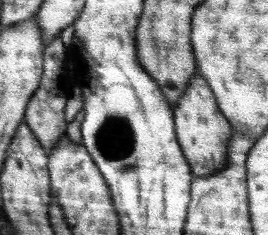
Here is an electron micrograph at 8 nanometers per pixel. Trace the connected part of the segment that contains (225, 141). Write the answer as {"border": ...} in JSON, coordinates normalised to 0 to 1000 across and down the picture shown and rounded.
{"border":[[[735,285],[724,332],[709,345],[705,383],[679,400],[668,443],[646,460],[657,477],[660,596],[675,609],[694,677],[716,702],[720,762],[791,745],[843,711],[854,681],[854,613],[869,596],[866,532],[825,472],[806,404],[739,294],[746,285]]]}

